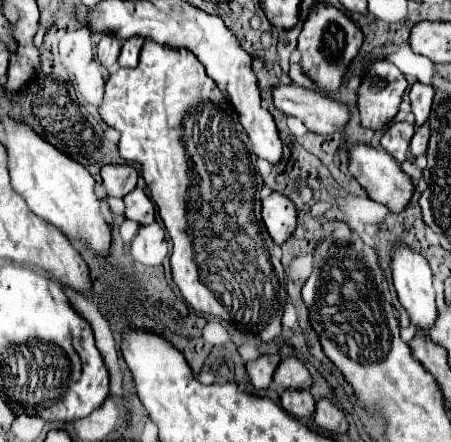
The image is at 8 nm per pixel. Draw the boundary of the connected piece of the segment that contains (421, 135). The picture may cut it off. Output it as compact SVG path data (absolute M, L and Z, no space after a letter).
M428 124L416 128L416 134L414 134L412 142L410 142L410 154L412 154L414 158L418 158L418 156L422 156L422 154L426 152L426 148L428 148L428 138L430 138L430 128L428 128Z

